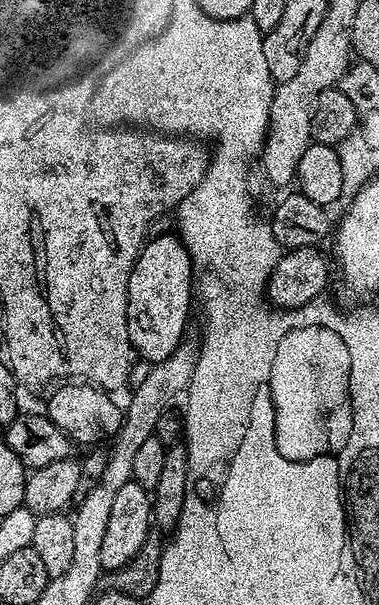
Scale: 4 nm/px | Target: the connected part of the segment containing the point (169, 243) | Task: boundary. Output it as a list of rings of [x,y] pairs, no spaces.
[[[174,233],[159,234],[143,243],[137,260],[129,276],[129,292],[127,293],[127,323],[129,324],[129,340],[132,351],[142,361],[152,364],[173,356],[173,352],[185,340],[183,334],[187,330],[187,317],[191,314],[191,298],[193,302],[193,271],[191,257],[187,246]]]

